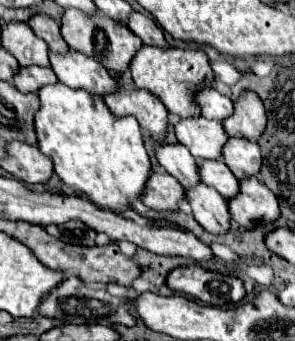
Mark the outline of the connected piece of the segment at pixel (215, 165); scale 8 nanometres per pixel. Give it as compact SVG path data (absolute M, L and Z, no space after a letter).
M203 160L199 166L201 182L213 186L223 198L233 198L239 192L239 180L227 168L223 160Z

